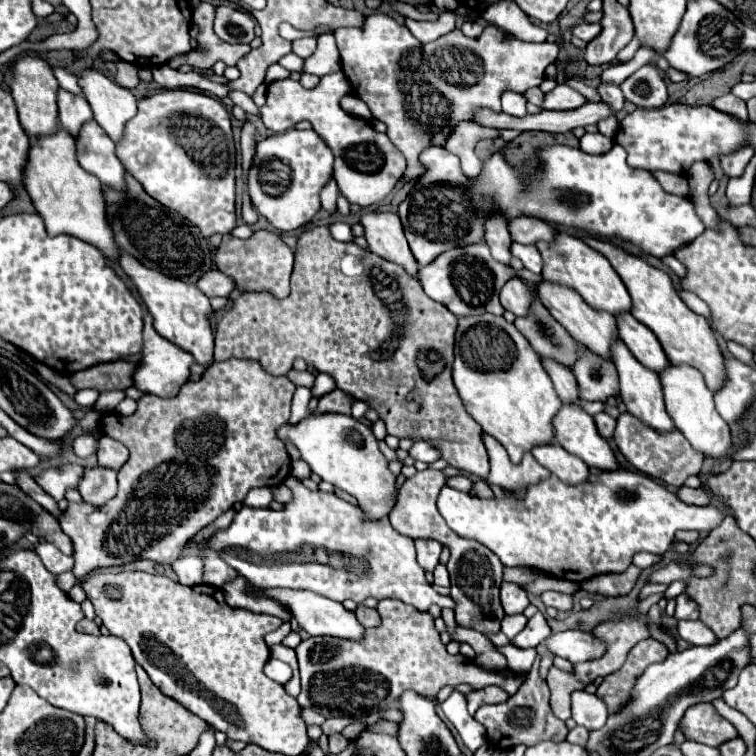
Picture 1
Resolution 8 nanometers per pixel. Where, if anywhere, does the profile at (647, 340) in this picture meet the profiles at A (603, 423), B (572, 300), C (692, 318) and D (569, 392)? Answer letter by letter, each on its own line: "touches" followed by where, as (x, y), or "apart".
A: apart
B: touches (617, 326)
C: touches (654, 335)
D: apart

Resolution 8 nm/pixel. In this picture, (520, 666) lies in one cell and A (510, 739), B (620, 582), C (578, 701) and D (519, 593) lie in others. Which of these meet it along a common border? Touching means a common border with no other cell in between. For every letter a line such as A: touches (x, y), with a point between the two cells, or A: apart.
A: touches (532, 663)
B: apart
C: apart
D: apart

